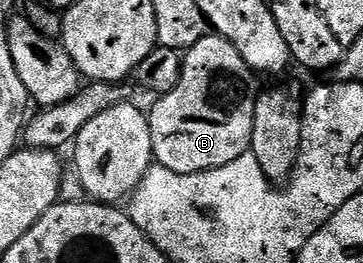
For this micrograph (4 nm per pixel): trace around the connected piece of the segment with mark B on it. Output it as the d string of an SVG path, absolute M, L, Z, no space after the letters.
M216 32L184 51L179 84L160 95L148 111L156 165L194 174L223 168L250 153L257 100L249 86L257 81L258 75L239 56L239 48Z

